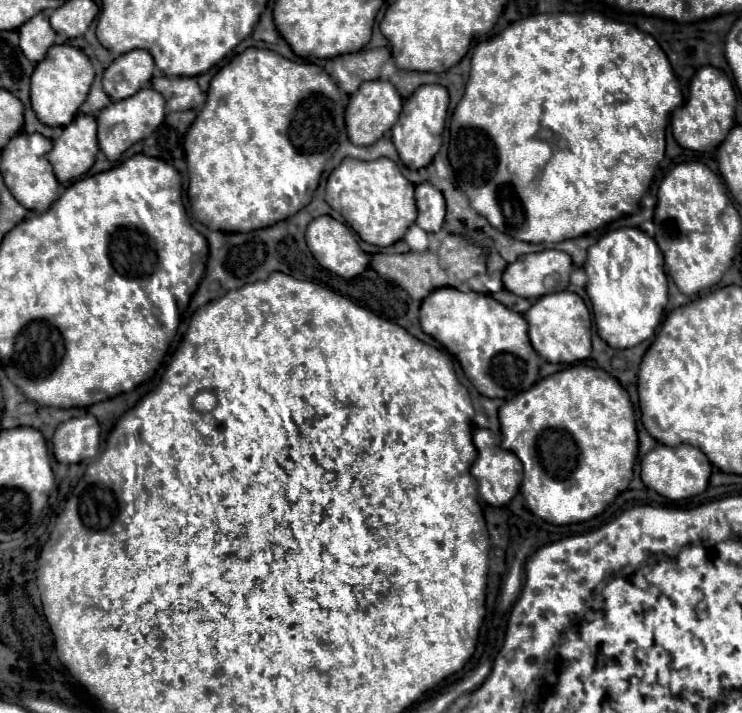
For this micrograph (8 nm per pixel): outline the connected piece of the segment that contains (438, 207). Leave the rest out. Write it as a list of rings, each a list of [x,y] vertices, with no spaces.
[[[430,182],[416,186],[416,206],[418,206],[418,218],[416,224],[424,228],[426,232],[440,232],[444,224],[446,214],[446,202],[438,188],[434,188]]]

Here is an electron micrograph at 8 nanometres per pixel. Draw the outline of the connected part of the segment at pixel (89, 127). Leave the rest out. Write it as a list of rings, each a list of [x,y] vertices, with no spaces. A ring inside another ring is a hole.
[[[78,114],[72,124],[68,124],[54,148],[48,152],[48,160],[54,166],[54,174],[60,182],[84,176],[98,154],[96,140],[96,120],[94,116]]]

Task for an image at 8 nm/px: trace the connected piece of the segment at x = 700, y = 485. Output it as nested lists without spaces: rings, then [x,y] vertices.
[[[658,444],[640,462],[642,482],[650,490],[658,492],[660,496],[664,496],[668,500],[684,500],[684,498],[692,498],[696,494],[702,494],[708,486],[710,470],[712,468],[710,468],[710,462],[704,456],[704,452],[696,446],[690,446],[690,444],[680,444],[680,446]]]

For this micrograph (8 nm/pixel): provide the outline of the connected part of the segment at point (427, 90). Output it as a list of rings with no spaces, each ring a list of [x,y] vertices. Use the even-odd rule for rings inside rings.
[[[438,84],[430,86],[420,86],[410,98],[404,102],[404,110],[398,118],[398,122],[392,128],[392,142],[398,150],[398,156],[402,164],[410,170],[420,170],[432,162],[436,152],[442,146],[442,132],[446,124],[446,114],[448,114],[448,90]]]

